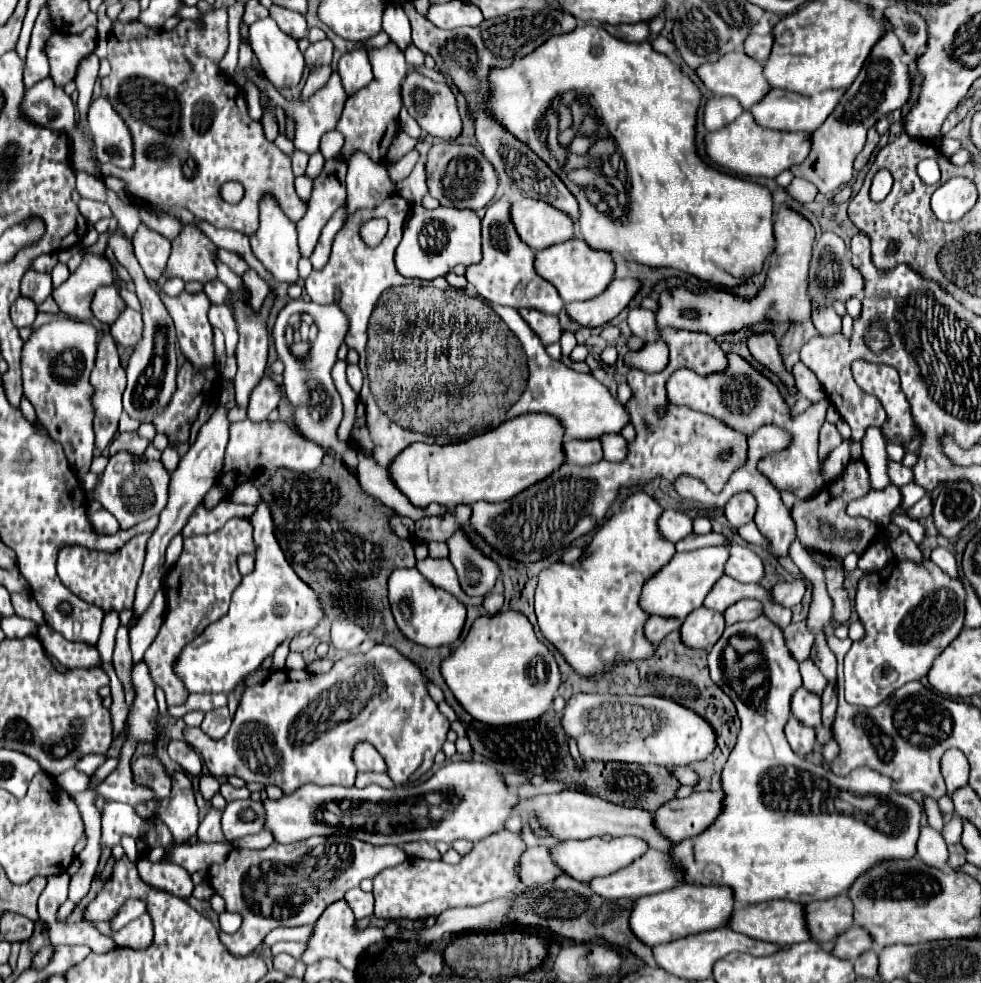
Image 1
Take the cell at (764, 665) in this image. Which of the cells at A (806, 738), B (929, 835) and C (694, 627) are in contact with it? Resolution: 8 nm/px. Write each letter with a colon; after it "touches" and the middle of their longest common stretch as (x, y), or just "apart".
A: touches (787, 740)
B: touches (917, 840)
C: touches (720, 637)

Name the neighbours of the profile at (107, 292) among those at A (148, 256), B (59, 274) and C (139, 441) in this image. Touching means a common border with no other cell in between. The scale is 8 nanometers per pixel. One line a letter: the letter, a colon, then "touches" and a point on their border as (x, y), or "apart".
A: apart
B: apart
C: apart

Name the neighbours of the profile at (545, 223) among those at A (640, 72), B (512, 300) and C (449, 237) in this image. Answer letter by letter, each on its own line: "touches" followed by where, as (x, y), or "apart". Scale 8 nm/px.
A: touches (577, 229)
B: touches (517, 230)
C: apart

